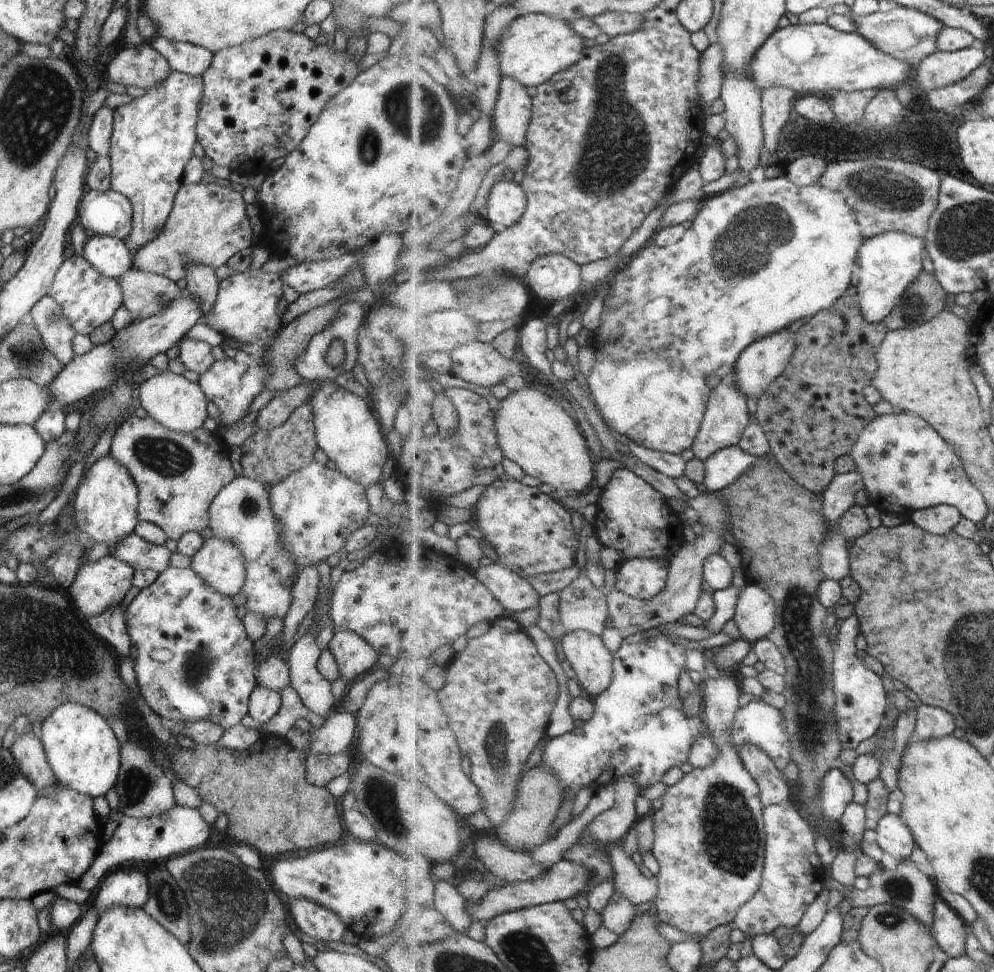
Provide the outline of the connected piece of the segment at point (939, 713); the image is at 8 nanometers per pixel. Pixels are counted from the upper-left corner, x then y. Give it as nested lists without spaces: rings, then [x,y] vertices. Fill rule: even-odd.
[[[923,704],[918,707],[916,729],[913,740],[938,739],[953,735],[957,728],[956,718],[948,711],[939,707]]]

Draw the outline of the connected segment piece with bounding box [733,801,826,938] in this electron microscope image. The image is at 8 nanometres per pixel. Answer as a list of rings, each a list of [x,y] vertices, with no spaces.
[[[794,801],[764,807],[764,821],[768,832],[764,880],[760,892],[740,908],[733,922],[733,927],[749,938],[772,934],[779,927],[797,927],[807,908],[826,888],[826,870],[816,847],[817,834]]]

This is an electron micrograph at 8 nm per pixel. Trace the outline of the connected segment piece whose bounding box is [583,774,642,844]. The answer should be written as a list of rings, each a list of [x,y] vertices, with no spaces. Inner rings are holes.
[[[624,774],[617,781],[615,788],[615,804],[607,811],[597,815],[585,826],[583,831],[591,833],[599,842],[605,844],[619,843],[639,821],[635,814],[635,800],[642,788],[638,780],[630,774]]]

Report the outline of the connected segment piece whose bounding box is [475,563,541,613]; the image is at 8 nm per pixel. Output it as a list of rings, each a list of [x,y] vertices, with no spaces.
[[[491,563],[480,566],[475,573],[476,577],[493,591],[506,609],[514,613],[538,610],[541,602],[539,592],[520,575],[517,569],[511,570],[499,563]]]

